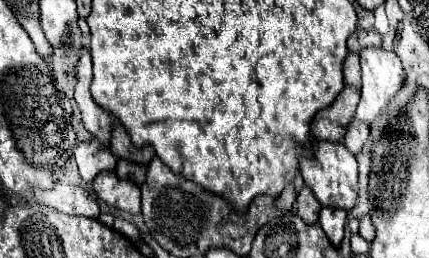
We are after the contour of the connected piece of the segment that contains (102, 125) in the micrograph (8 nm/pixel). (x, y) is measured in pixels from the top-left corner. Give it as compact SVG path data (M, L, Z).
M87 49L81 51L81 59L77 65L77 87L75 87L75 101L79 105L85 129L103 145L109 147L109 135L113 131L113 119L105 113L91 97L91 55Z

